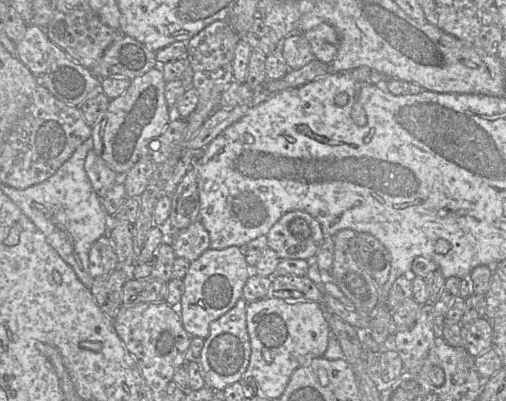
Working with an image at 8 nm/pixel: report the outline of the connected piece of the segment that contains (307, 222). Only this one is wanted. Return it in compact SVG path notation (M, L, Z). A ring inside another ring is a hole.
M304 211L284 214L269 230L268 247L282 259L303 259L312 262L325 235L320 223Z

